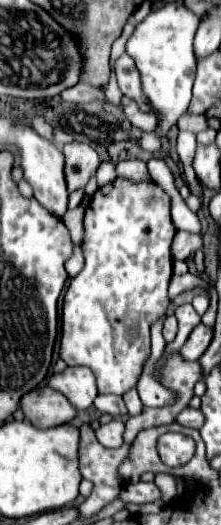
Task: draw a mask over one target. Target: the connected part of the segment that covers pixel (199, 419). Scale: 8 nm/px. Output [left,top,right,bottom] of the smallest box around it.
[176,407,204,429]

